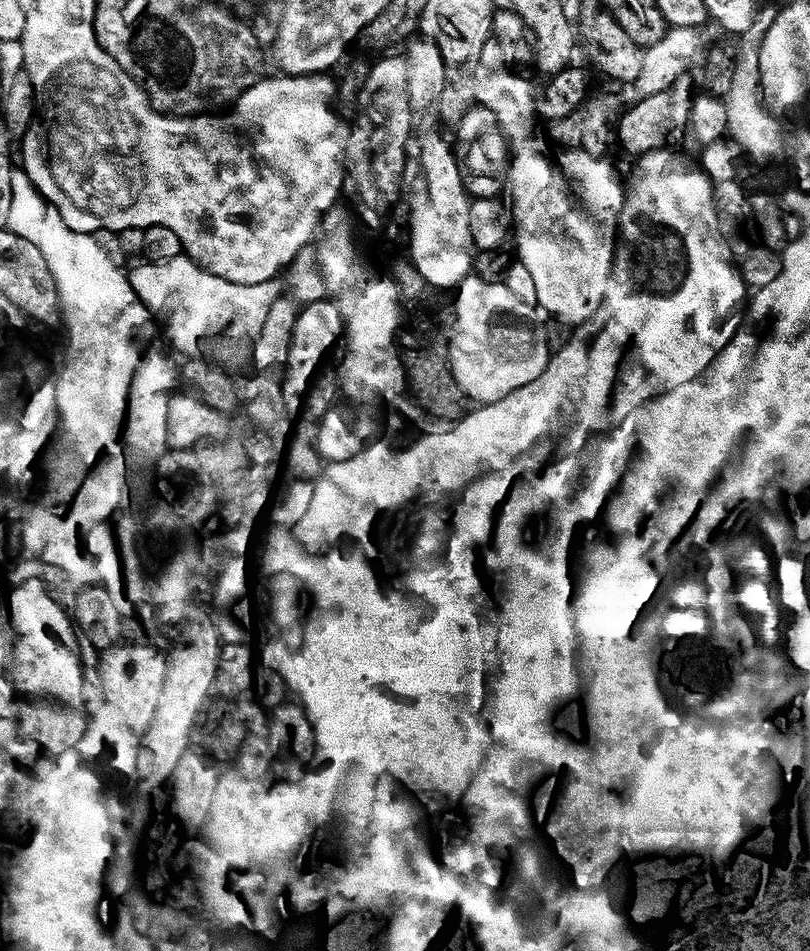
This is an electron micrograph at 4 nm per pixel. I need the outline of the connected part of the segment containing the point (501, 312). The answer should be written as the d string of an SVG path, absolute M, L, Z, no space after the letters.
M469 274L460 281L454 295L454 319L450 325L452 361L464 387L488 400L484 402L511 395L534 379L550 359L541 321L536 321L537 309L514 289L500 283L504 282Z

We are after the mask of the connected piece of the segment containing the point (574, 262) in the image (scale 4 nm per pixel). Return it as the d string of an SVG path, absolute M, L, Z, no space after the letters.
M532 146L521 147L517 151L521 152L517 156L515 153L510 160L510 207L516 252L520 255L521 266L532 279L532 288L536 291L535 303L541 309L544 307L549 317L579 326L592 317L594 310L598 310L606 294L625 189L611 162L592 152L583 152L583 147L564 146L560 148L561 152L539 152L528 147Z

